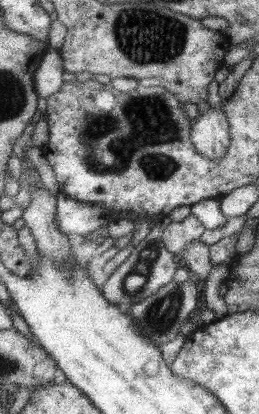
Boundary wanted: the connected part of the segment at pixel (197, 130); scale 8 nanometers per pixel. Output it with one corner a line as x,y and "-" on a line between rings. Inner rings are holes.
208,108
202,116
196,116
189,132
197,152
209,162
217,163
226,152
229,129
223,108

